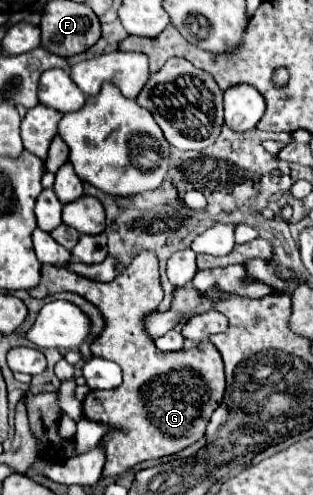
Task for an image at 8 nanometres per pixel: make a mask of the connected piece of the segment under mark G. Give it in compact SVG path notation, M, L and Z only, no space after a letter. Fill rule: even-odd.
M139 252L133 258L133 262L127 266L127 270L121 276L117 276L113 282L93 282L89 278L83 278L83 276L71 272L67 264L65 266L45 264L41 268L41 282L35 288L31 288L29 294L33 298L45 298L45 296L57 294L57 292L75 292L99 308L99 312L105 320L105 328L101 330L99 338L91 344L91 352L97 358L117 362L123 370L123 384L119 388L95 390L95 392L89 392L87 398L83 400L83 414L89 420L127 428L125 434L111 432L105 436L107 462L103 468L103 476L117 476L117 474L125 472L127 468L141 464L145 460L175 454L175 452L187 448L189 444L197 442L201 436L205 436L205 426L207 426L211 414L215 412L215 408L219 406L219 402L223 400L223 392L225 392L223 360L221 360L221 354L217 352L217 348L209 342L201 342L199 346L195 346L191 350L161 352L155 348L153 340L147 338L147 334L143 330L143 316L157 310L163 300L163 288L161 288L161 280L159 280L159 260L157 260L155 252Z

